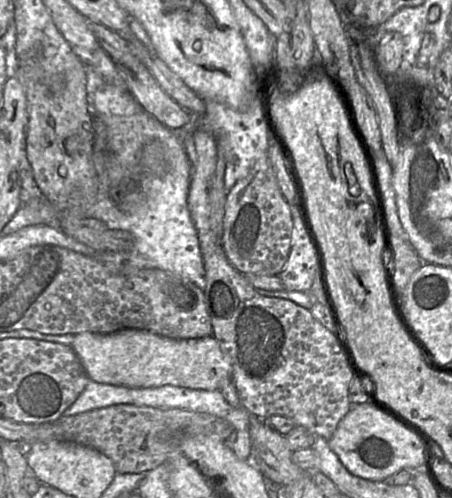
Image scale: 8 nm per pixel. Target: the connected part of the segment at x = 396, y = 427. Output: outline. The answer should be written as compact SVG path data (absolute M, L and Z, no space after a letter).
M352 404L340 420L329 446L353 475L384 481L401 469L423 470L423 445L420 439L384 412L370 404Z

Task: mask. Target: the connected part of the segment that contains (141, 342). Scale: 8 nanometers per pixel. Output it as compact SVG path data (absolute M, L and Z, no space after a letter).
M126 328L106 334L77 333L71 347L89 379L103 384L133 388L173 385L220 390L232 375L231 364L212 335L195 339L173 339L146 330Z

